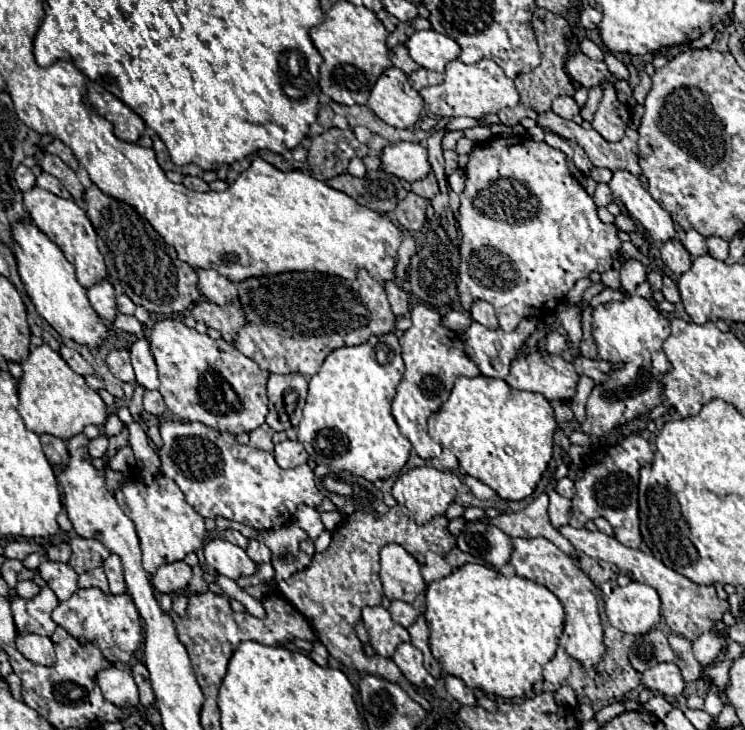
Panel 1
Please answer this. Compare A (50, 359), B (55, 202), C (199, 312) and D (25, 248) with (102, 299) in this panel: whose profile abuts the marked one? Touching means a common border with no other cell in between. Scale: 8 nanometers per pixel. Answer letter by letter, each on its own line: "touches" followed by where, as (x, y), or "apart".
A: apart
B: touches (97, 283)
C: apart
D: touches (95, 310)

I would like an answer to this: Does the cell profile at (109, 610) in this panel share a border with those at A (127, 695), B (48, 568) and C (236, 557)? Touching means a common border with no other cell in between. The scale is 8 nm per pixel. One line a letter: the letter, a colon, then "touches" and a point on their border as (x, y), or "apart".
A: touches (118, 664)
B: touches (70, 595)
C: apart

